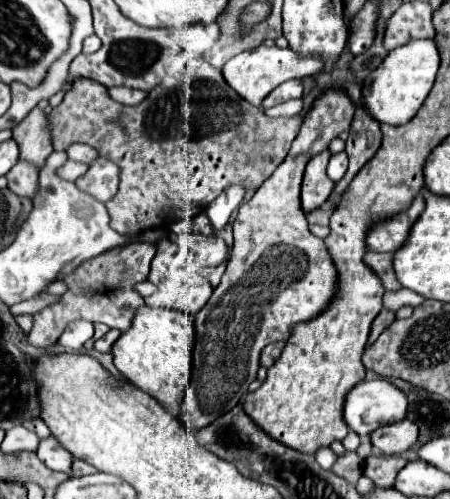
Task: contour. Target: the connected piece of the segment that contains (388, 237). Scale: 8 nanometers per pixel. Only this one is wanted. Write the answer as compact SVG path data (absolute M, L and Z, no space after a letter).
M417 195L405 213L399 213L391 221L383 221L371 229L371 233L367 235L367 247L371 251L391 251L391 253L401 249L409 239L411 223L419 219L423 209L425 201L421 195Z

